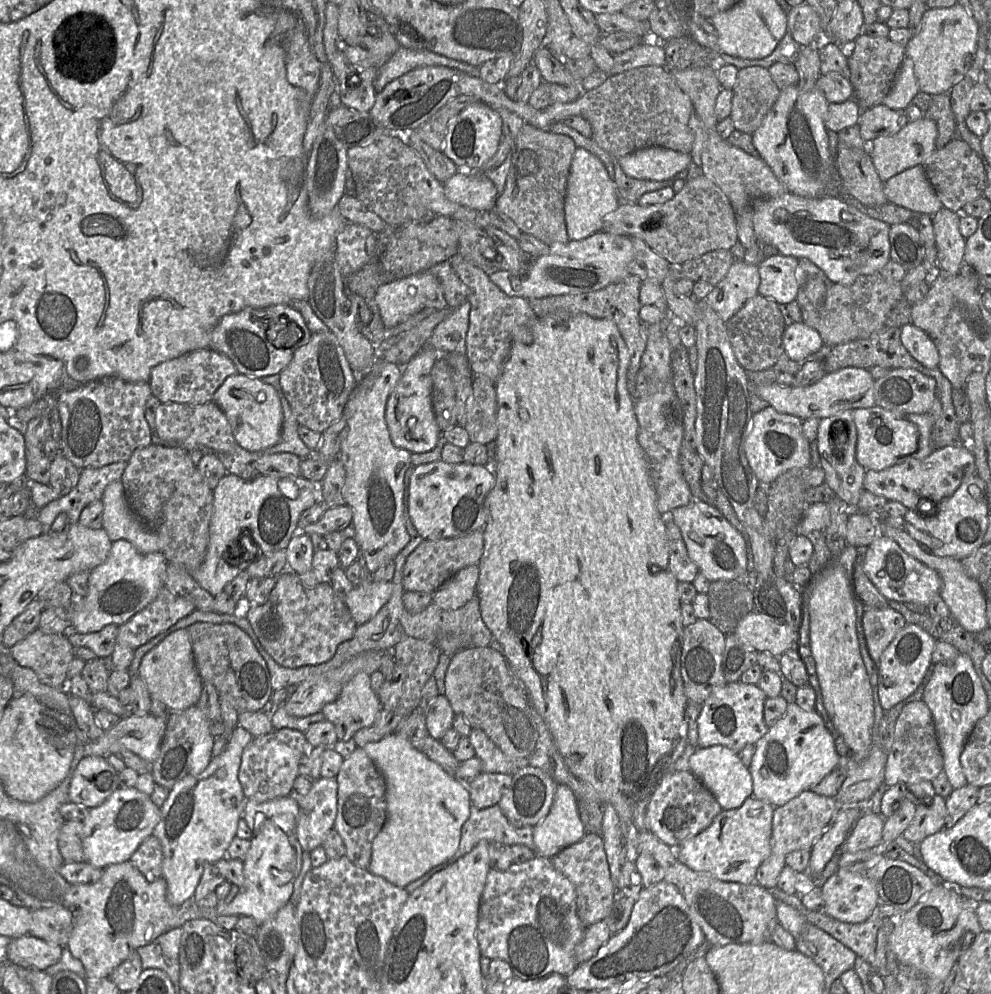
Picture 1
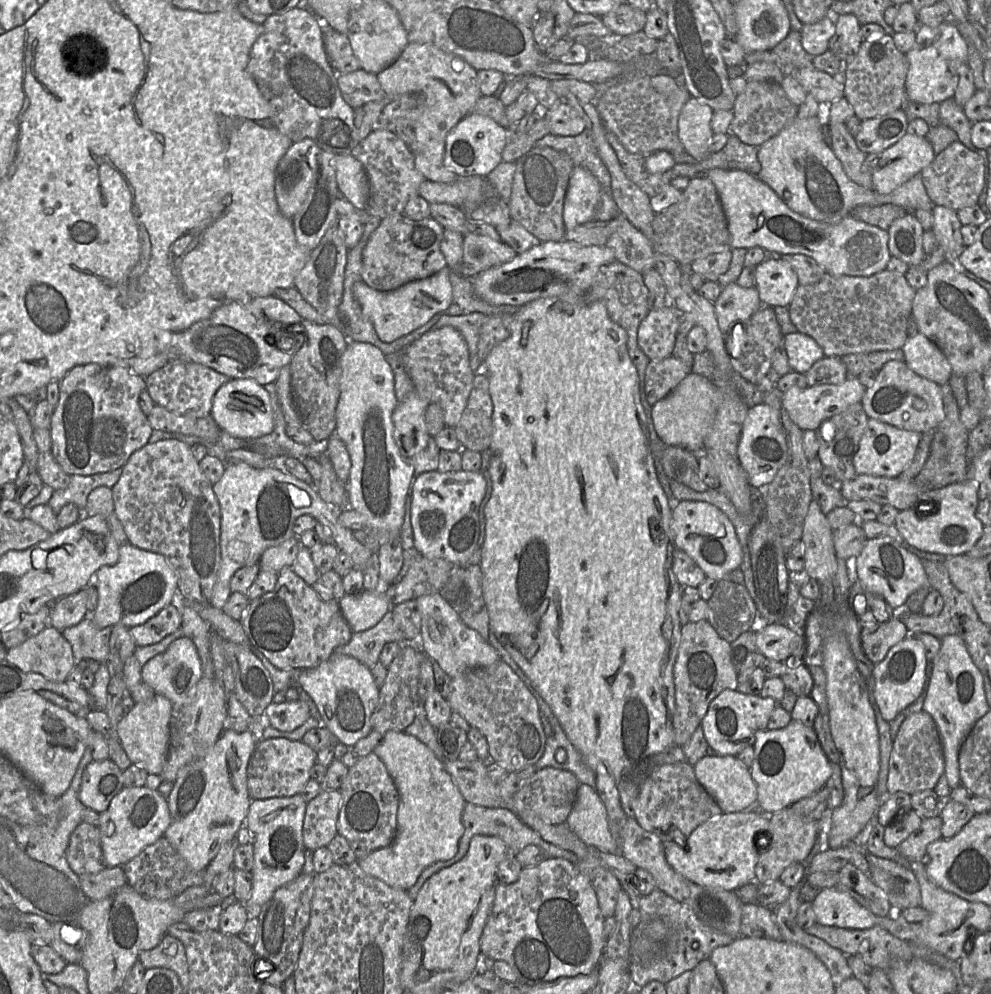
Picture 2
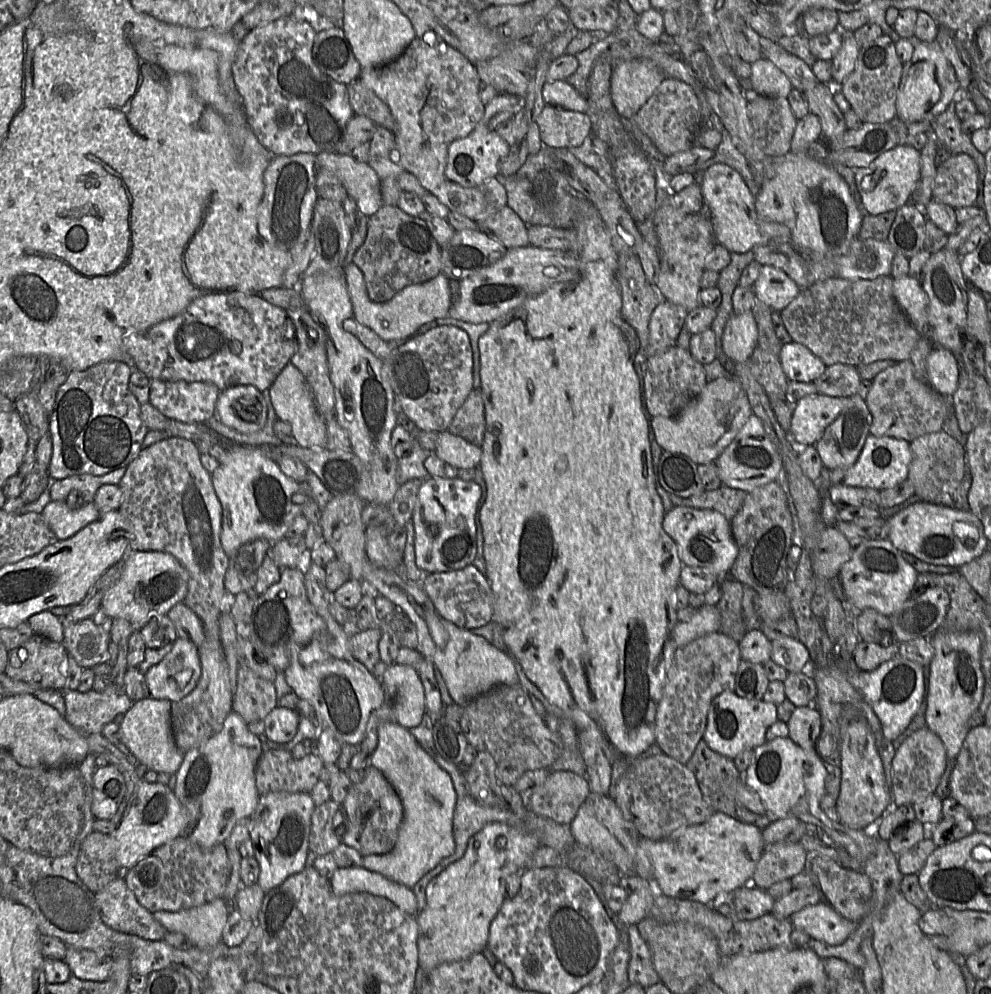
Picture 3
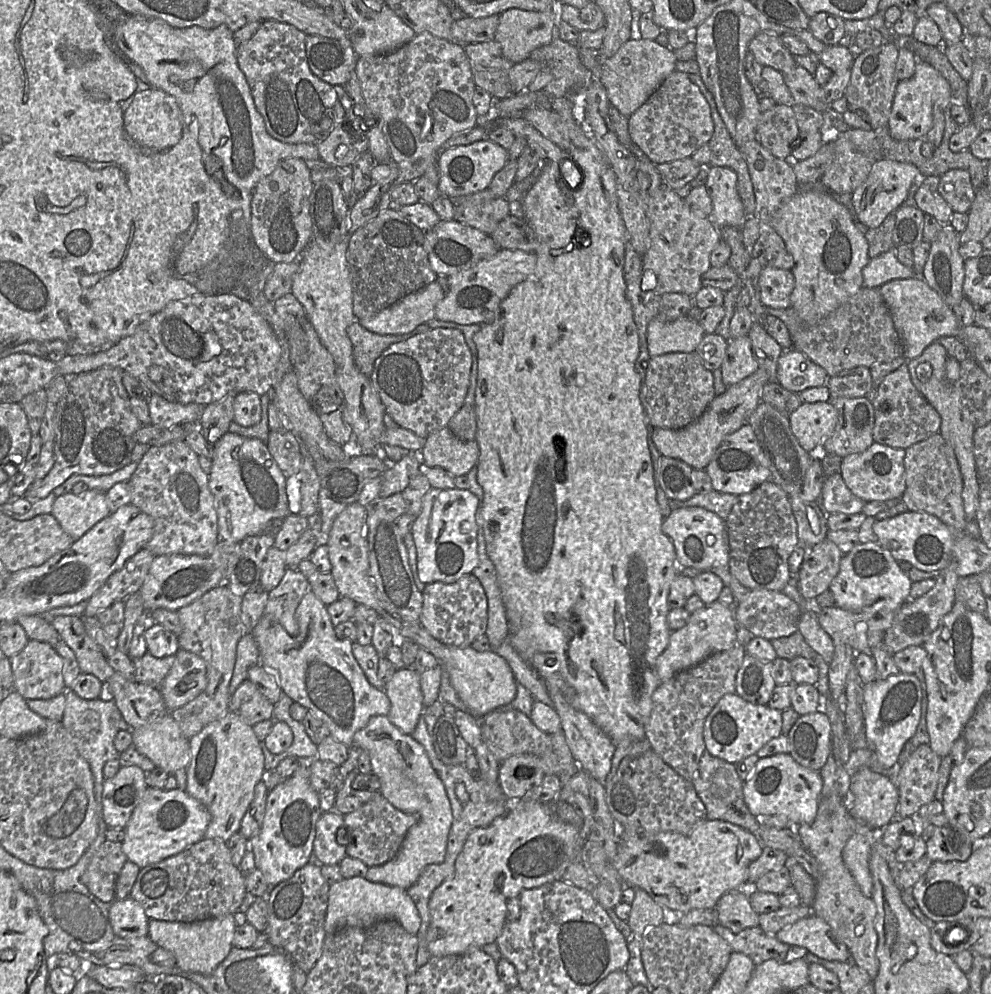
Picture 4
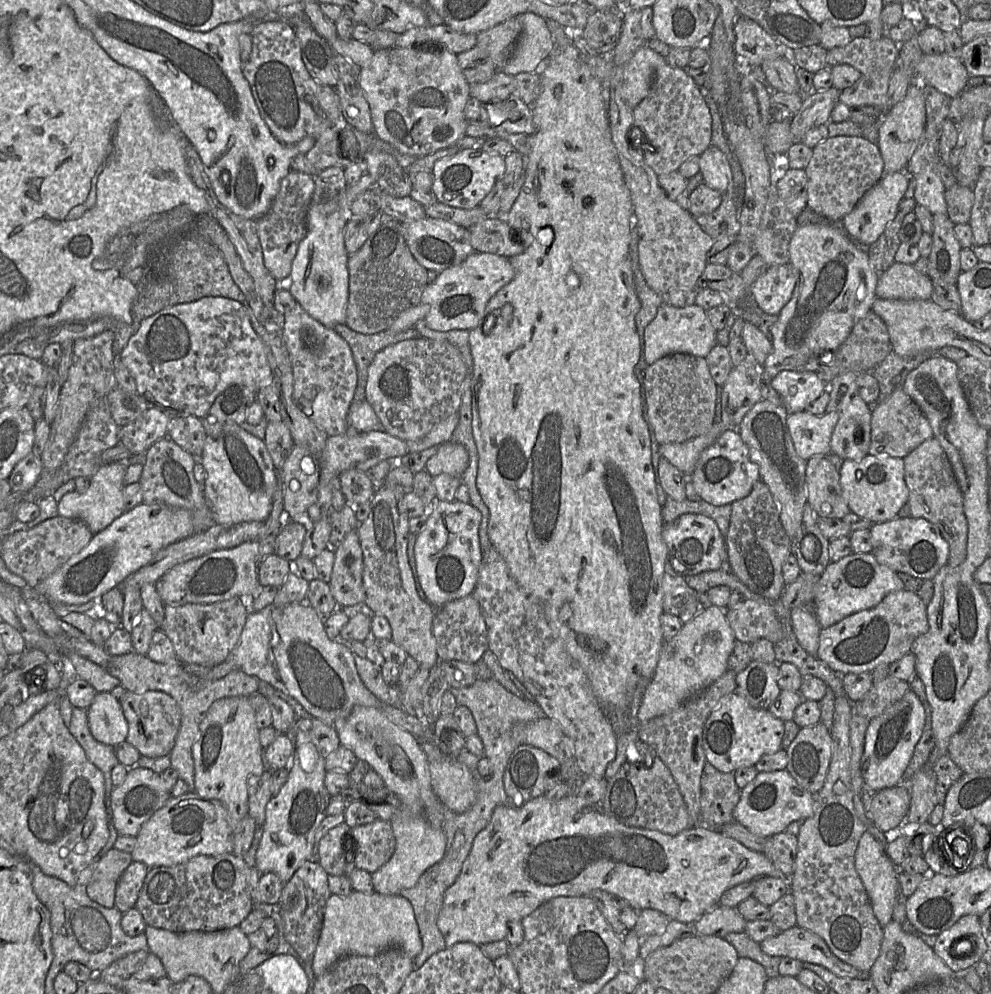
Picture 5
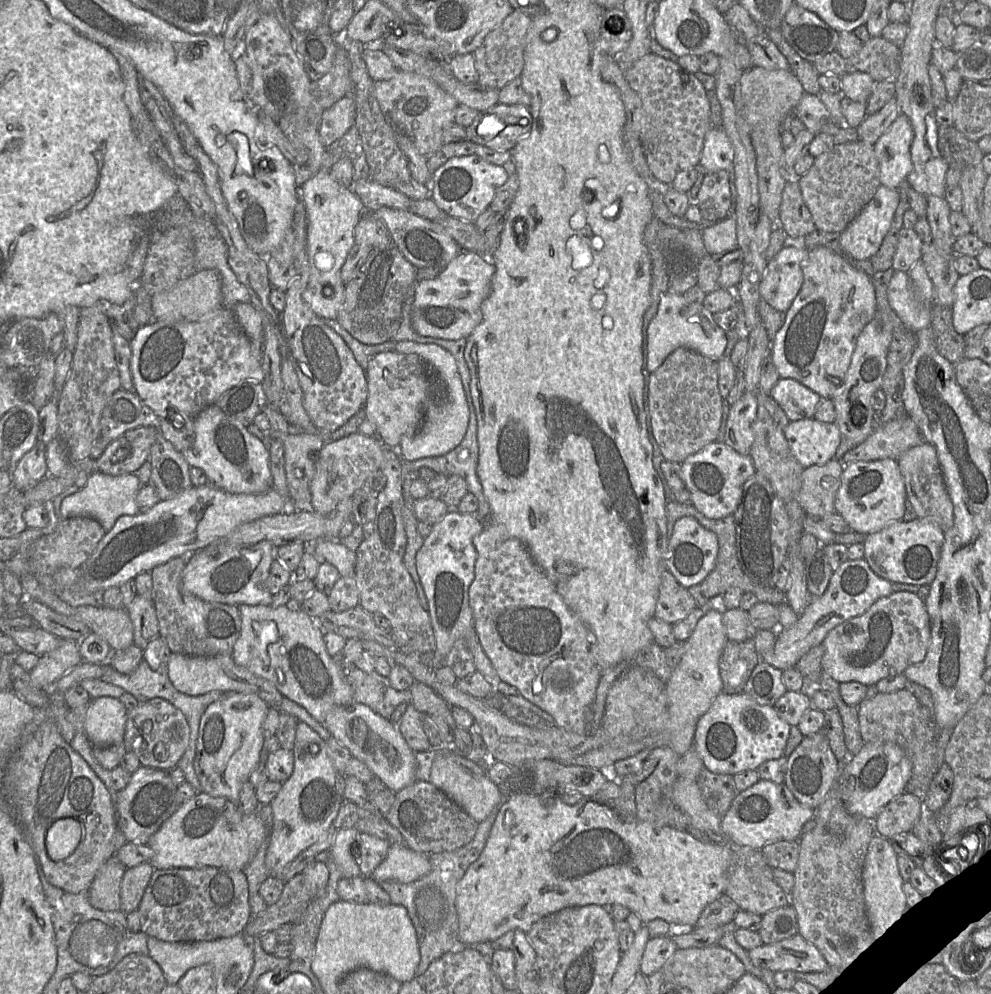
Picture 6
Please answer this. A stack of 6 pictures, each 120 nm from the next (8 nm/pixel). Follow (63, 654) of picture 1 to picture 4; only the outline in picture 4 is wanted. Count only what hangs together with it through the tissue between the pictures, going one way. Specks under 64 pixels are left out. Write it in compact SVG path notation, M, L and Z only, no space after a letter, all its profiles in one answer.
M29 640L26 646L10 658L13 689L25 699L50 699L69 688L65 687L63 660L54 647L38 640Z

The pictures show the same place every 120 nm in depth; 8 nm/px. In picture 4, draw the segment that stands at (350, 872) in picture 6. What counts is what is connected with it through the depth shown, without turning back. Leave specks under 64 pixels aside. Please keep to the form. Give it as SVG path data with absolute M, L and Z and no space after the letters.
M334 809L322 812L316 822L313 854L318 865L339 864L347 856L346 847L337 841L337 831L344 826L344 815Z

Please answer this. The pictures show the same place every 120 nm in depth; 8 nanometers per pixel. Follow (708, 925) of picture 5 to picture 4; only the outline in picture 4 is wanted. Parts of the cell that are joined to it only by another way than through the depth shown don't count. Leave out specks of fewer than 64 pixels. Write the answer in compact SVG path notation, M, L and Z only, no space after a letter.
M732 890L725 893L716 903L717 924L740 932L746 928L758 926L759 914L751 907L748 891Z

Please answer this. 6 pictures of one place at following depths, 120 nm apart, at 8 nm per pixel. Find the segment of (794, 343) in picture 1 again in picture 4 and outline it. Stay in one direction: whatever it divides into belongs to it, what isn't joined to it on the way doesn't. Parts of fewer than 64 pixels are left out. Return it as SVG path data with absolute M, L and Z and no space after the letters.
M794 349L784 350L777 366L777 383L795 394L824 386L829 378L823 368Z

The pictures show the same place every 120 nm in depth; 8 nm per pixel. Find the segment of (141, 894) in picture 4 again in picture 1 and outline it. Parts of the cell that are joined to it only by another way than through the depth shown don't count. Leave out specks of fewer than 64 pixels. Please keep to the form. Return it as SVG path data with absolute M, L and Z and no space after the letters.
M150 835L142 841L129 860L148 881L163 878L162 846L156 836Z

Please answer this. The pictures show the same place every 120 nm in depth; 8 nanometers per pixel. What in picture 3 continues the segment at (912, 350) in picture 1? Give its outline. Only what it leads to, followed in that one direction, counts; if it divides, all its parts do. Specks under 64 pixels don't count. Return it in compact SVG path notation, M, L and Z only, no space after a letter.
M934 346L926 360L928 384L944 397L953 395L958 386L959 370L953 354Z

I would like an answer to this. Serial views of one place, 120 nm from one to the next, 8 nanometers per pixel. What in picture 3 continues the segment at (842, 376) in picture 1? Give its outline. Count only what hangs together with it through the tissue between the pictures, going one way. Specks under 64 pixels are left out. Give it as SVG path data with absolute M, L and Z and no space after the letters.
M812 394L796 402L789 436L796 446L810 446L841 413L847 397Z

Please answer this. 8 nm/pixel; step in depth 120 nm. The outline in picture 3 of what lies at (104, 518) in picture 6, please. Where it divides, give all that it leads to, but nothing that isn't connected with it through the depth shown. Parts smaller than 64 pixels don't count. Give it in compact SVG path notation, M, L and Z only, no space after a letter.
M50 501L41 515L58 540L65 540L97 520L101 513L94 502L84 503L78 509L70 509L66 501Z

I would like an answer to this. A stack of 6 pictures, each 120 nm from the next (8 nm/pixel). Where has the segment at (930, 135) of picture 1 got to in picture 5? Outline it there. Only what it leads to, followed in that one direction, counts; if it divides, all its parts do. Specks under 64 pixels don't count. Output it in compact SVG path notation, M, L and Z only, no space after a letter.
M905 171L885 173L859 200L854 209L841 221L844 231L853 240L871 245L896 215L898 206L909 184L910 177Z

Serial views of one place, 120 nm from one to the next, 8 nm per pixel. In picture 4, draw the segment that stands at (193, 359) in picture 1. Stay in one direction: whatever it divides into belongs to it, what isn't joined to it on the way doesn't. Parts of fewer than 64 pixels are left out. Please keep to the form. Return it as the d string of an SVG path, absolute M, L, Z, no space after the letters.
M151 395L148 406L151 425L161 429L178 424L198 423L204 410L203 405L171 402L159 395Z

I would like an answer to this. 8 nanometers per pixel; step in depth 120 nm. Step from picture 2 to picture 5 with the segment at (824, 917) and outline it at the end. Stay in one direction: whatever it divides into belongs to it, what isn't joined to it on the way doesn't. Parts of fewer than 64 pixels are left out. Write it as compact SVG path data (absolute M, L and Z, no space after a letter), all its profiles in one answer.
M797 925L759 944L761 950L769 956L817 964L840 977L858 978L862 975L861 971L835 956L820 936Z

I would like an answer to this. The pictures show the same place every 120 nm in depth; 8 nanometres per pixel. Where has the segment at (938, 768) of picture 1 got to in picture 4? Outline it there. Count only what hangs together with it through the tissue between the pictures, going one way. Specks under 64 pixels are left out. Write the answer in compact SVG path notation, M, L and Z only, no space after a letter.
M922 744L897 769L895 782L898 786L899 802L896 818L917 818L919 809L934 800L941 760L942 758L931 749L929 744Z

